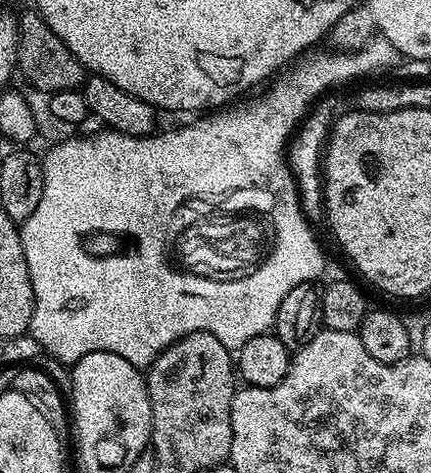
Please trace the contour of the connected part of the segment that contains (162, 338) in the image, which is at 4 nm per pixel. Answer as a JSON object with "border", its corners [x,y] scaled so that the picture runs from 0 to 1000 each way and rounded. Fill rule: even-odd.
{"border":[[[886,80],[854,82],[821,106],[824,112],[798,108],[798,118],[731,118],[715,135],[687,133],[664,154],[668,161],[659,169],[640,167],[603,211],[510,235],[487,243],[494,247],[485,254],[434,262],[408,279],[371,277],[336,290],[304,290],[281,279],[234,275],[239,279],[223,288],[183,288],[176,296],[146,296],[123,307],[109,330],[97,332],[95,427],[86,427],[86,444],[77,444],[44,482],[81,632],[67,706],[93,738],[107,751],[111,744],[123,759],[139,761],[148,774],[179,767],[209,744],[251,744],[281,748],[281,757],[311,778],[339,782],[401,723],[450,702],[494,706],[494,715],[538,740],[578,723],[578,715],[622,708],[636,696],[643,647],[652,647],[661,622],[671,622],[680,605],[738,594],[738,584],[759,567],[749,524],[731,501],[733,484],[703,450],[694,404],[666,347],[664,311],[684,273],[712,247],[724,220],[752,201],[747,195],[756,186],[777,186],[821,161],[842,161],[877,144],[907,144],[930,127],[926,108]],[[568,393],[615,397],[643,419],[636,465],[647,507],[638,541],[629,541],[619,567],[610,567],[610,575],[592,575],[582,592],[555,592],[555,600],[480,600],[480,592],[408,581],[385,545],[376,478],[418,425],[520,414],[524,406],[559,404]],[[213,484],[262,503],[297,499],[313,507],[313,524],[299,526],[288,541],[260,537],[211,545],[206,537],[193,539],[183,501]]]}

